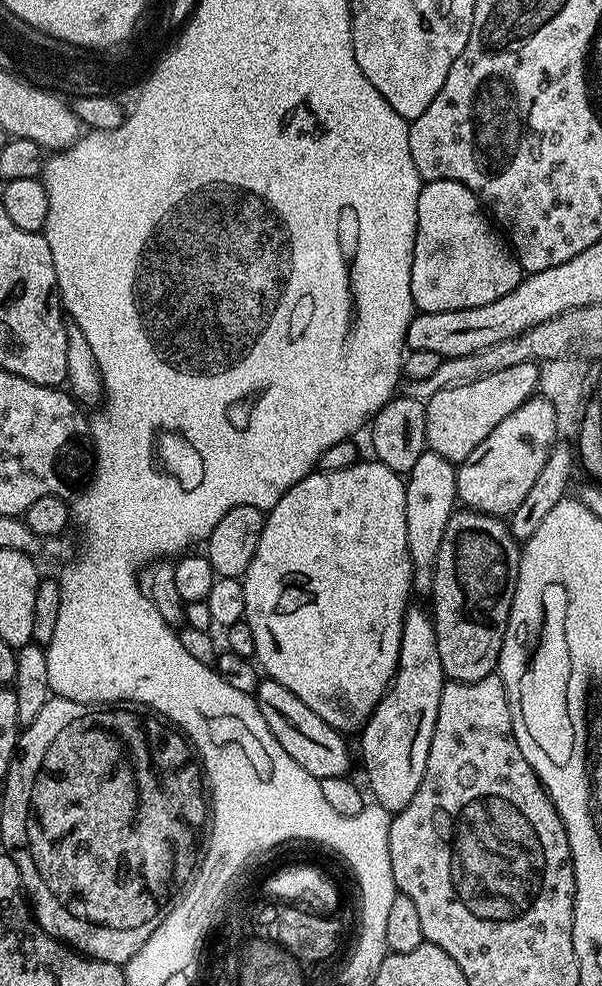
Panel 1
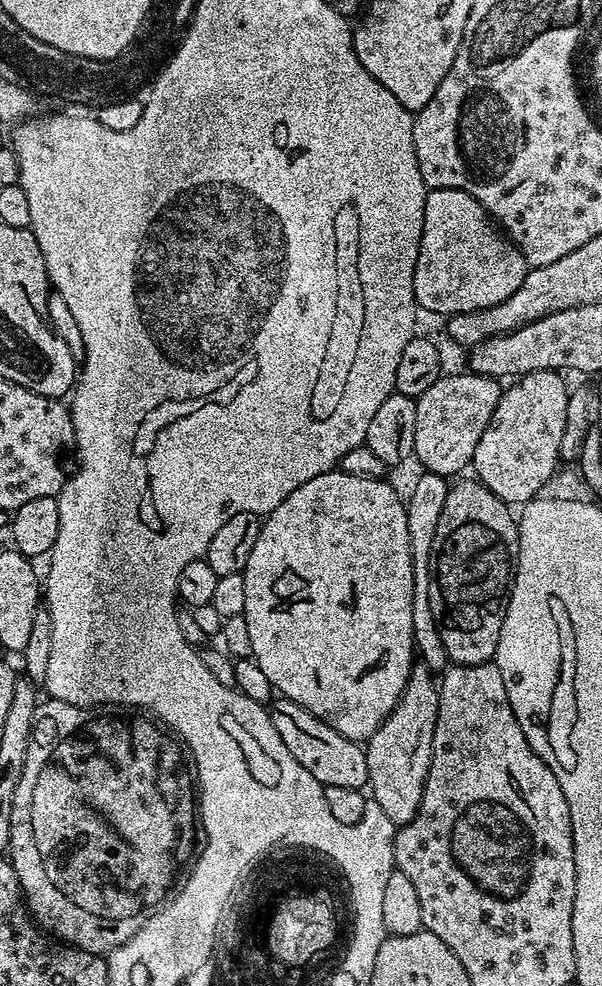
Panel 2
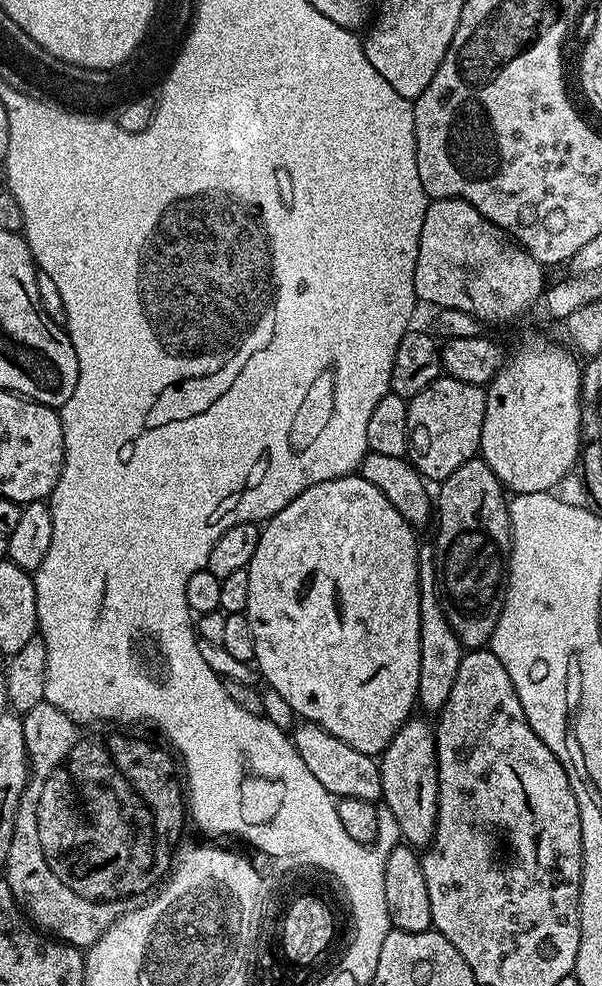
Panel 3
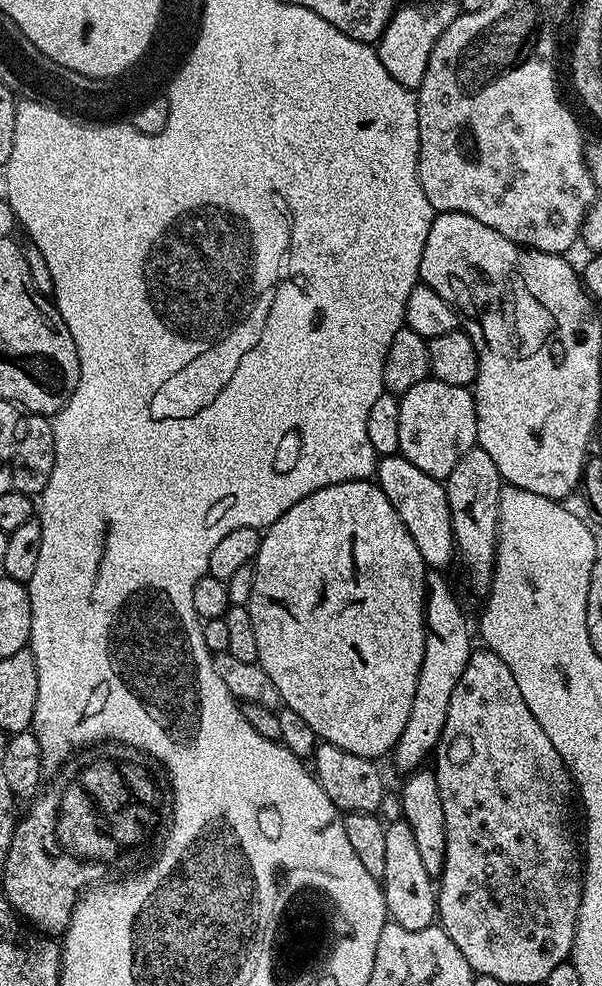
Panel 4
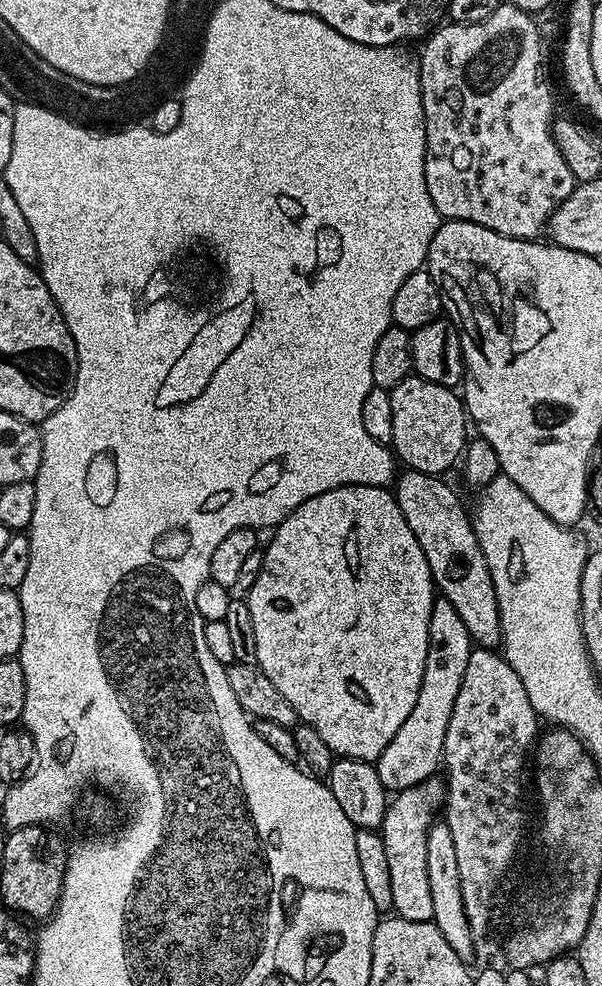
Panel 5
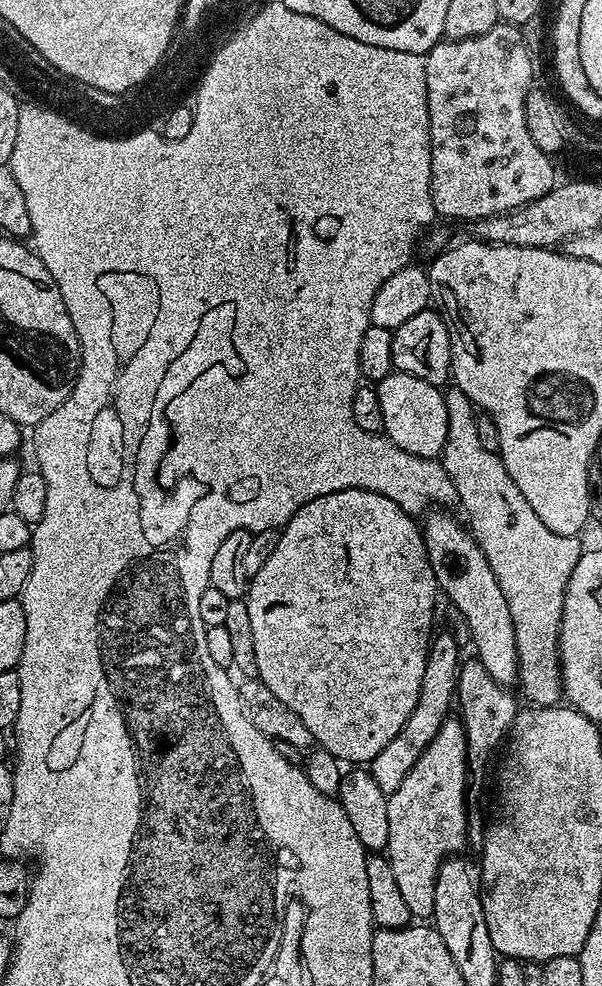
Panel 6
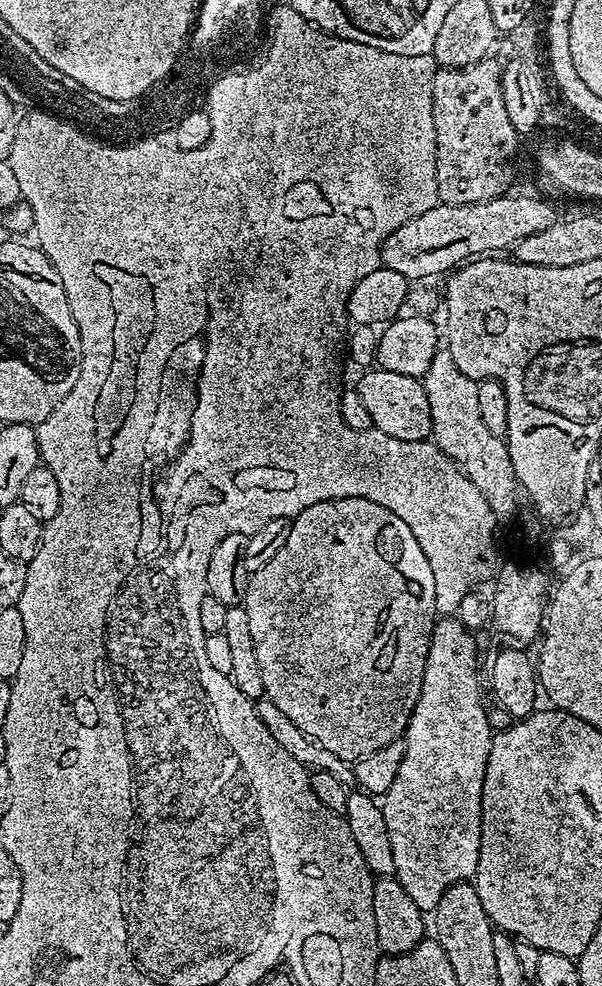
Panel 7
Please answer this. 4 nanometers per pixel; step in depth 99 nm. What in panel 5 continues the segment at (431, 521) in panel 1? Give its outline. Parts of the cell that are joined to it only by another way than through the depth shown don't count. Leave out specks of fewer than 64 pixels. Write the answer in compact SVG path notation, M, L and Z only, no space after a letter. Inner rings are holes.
M443 598L432 601L430 610L430 634L426 650L426 670L422 670L422 686L418 686L418 702L406 722L402 722L398 734L390 738L390 746L374 761L382 786L395 794L410 790L422 782L433 779L441 771L446 742L446 726L450 726L450 714L454 714L454 702L462 687L462 674L466 674L466 662L470 662L473 642L458 615L458 610Z

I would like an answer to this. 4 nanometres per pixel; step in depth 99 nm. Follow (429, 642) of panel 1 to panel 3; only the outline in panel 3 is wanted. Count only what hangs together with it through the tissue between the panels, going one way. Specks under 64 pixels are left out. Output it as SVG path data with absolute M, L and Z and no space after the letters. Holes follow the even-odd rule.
M409 718L398 730L398 734L394 734L378 763L382 778L382 804L387 815L392 816L394 822L398 822L398 830L405 845L423 850L432 843L436 834L436 734L431 723L416 719Z

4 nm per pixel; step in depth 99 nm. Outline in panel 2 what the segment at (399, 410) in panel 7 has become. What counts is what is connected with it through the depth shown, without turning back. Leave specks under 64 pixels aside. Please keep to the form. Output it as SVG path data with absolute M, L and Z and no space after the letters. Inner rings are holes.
M464 370L461 372L462 372L461 376L448 376L448 374L441 375L440 380L438 382L434 382L434 386L430 386L430 390L426 390L426 394L422 394L421 396L415 397L415 401L416 401L416 418L414 421L414 460L415 460L415 463L417 462L420 463L421 465L419 467L423 469L423 471L425 472L433 472L434 474L438 474L439 476L443 476L445 478L455 477L457 474L460 474L460 473L455 474L455 472L460 472L463 470L463 468L467 469L469 465L471 465L472 459L474 458L474 450L478 450L478 442L482 438L482 434L486 430L486 426L490 422L490 418L494 414L494 410L498 406L498 402L500 401L500 393L502 391L502 384L499 379L496 379L490 376L476 376L473 372L469 372L467 370Z

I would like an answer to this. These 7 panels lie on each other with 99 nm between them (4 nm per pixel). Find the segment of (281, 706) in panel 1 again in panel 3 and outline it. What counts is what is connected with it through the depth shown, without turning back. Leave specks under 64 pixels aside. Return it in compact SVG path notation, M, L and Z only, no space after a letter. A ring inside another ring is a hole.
M297 723L291 738L298 754L302 754L302 762L306 762L310 774L314 774L314 778L318 778L318 782L322 782L322 786L326 786L334 798L362 798L373 802L381 799L380 766L373 757L354 750L354 746L346 746L342 738L334 738L334 734L322 730L316 724Z

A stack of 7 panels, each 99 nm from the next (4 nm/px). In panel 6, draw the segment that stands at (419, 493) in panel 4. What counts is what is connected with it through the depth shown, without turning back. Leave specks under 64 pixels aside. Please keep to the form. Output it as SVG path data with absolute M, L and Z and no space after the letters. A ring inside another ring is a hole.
M432 510L423 517L422 531L428 561L439 591L448 595L453 606L460 611L459 619L470 630L471 647L476 647L475 659L486 666L496 682L512 686L520 675L514 618L510 618L506 594L502 586L498 586L498 578L494 578L494 570L490 570L490 562L481 550L480 543L461 521L460 524L448 510Z

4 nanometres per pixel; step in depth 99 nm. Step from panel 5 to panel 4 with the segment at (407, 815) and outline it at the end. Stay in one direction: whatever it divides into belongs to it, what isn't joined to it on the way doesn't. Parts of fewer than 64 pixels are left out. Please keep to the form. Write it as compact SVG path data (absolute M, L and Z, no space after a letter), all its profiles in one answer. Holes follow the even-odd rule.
M396 818L386 827L386 870L382 877L384 901L388 907L391 923L406 926L406 930L422 930L433 927L437 919L436 893L434 878L422 866L418 846L414 843L414 834L403 818Z

